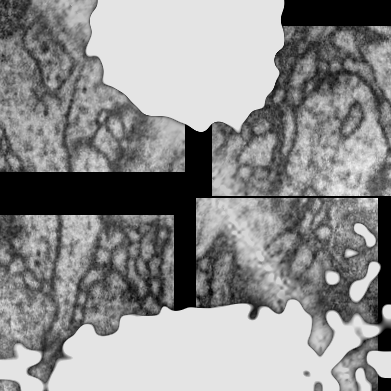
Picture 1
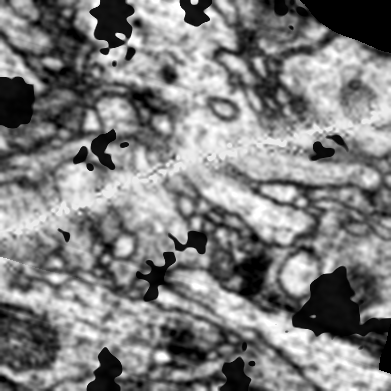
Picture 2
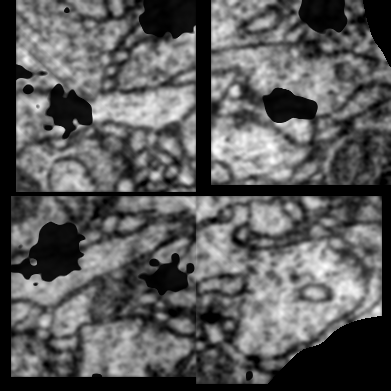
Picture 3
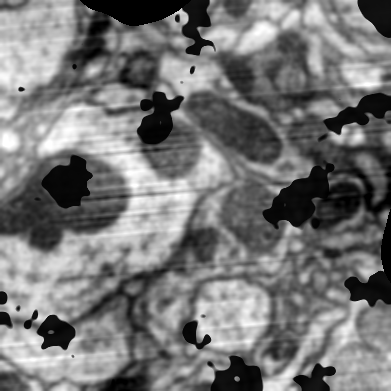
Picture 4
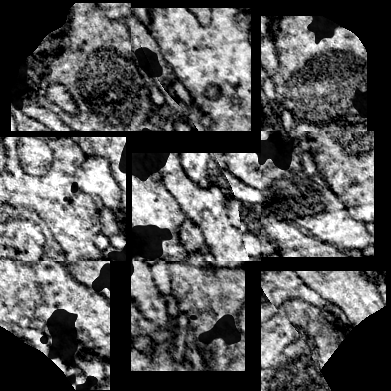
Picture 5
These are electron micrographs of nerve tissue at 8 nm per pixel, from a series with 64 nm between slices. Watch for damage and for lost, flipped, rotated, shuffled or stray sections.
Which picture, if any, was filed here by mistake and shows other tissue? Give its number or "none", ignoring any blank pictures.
4

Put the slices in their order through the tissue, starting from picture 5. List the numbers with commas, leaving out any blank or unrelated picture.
5, 1, 3, 2

